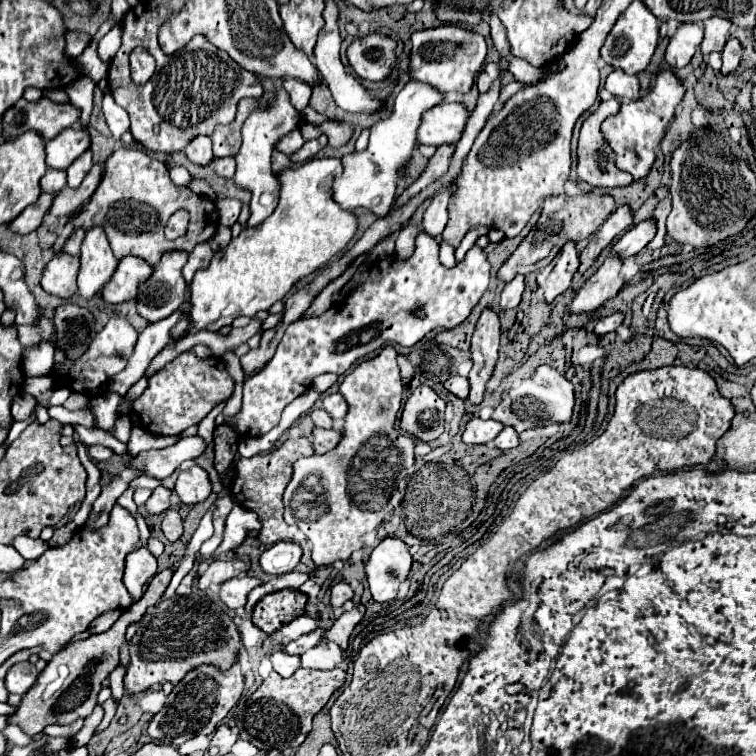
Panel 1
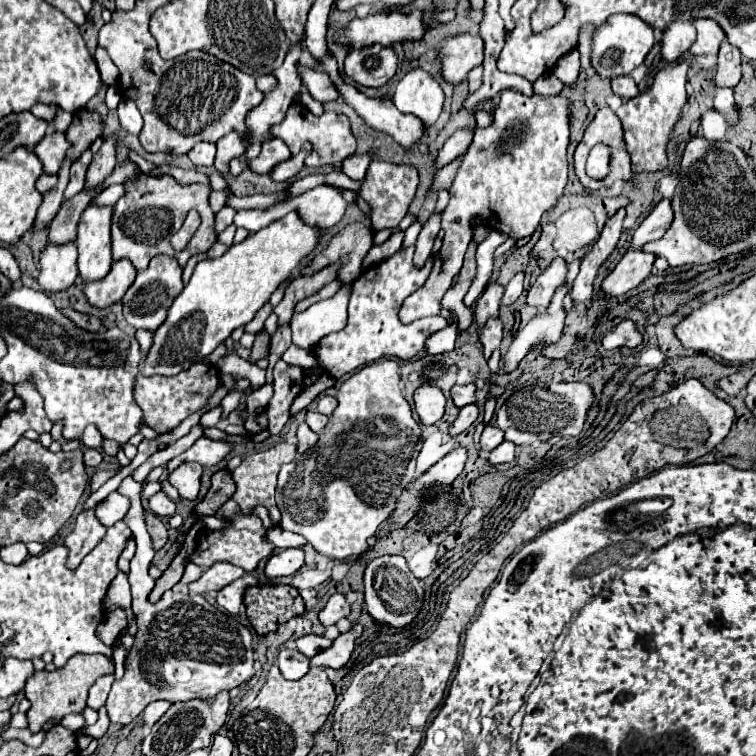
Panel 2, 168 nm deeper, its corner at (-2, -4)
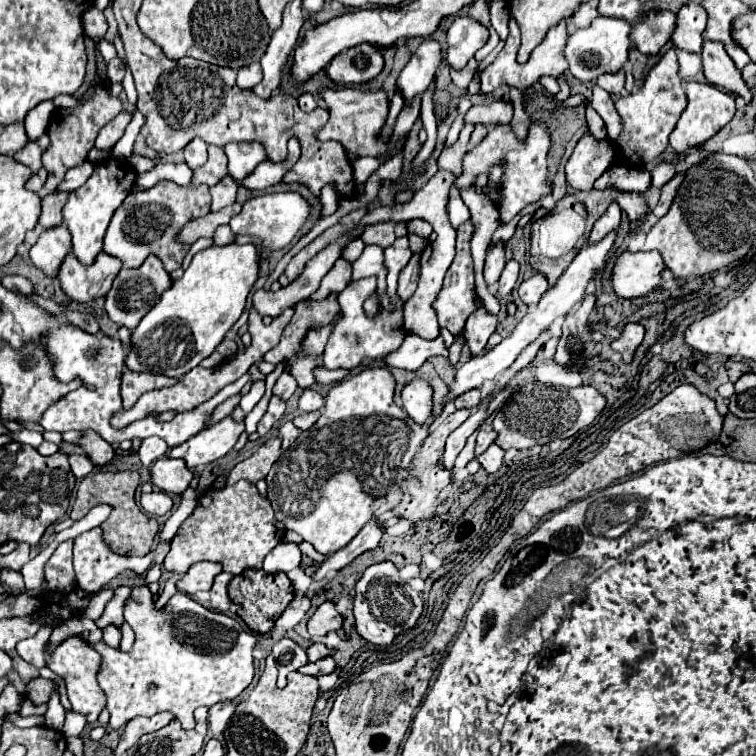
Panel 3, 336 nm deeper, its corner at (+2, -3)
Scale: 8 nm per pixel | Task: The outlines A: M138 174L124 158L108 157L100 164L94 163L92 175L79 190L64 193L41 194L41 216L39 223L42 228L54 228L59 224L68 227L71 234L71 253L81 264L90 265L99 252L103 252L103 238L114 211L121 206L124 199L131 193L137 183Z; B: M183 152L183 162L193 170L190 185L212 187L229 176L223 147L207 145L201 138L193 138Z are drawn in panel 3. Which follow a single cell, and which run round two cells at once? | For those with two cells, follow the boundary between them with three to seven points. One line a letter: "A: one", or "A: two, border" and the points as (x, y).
A: two, border (68, 193), (61, 208), (63, 222)
B: two, border (207, 145), (206, 160), (202, 165), (193, 170)

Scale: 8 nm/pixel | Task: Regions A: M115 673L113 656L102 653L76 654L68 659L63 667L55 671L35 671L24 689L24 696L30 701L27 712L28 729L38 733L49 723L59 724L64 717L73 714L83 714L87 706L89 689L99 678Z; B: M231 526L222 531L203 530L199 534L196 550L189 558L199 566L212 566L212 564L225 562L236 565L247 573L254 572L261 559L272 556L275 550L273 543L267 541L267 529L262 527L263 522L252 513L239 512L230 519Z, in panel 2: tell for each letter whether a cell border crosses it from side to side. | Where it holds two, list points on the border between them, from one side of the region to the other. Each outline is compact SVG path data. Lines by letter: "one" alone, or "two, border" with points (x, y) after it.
A: one
B: one

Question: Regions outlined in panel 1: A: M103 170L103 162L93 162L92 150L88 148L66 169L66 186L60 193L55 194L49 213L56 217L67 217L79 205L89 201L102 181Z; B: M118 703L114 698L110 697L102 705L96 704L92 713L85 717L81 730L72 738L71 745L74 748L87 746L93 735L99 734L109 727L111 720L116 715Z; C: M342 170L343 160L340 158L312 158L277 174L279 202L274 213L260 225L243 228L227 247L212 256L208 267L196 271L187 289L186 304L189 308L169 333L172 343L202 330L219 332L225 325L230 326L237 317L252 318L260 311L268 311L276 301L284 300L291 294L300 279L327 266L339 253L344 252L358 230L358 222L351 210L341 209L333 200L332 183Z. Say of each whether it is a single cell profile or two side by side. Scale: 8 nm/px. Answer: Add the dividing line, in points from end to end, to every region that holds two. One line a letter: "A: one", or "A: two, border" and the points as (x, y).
A: two, border (93, 162), (78, 186), (66, 186)
B: two, border (101, 705), (103, 715), (93, 731), (95, 733)
C: one

